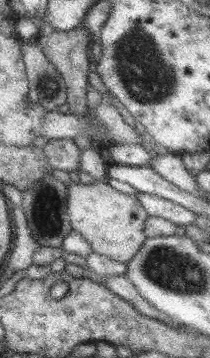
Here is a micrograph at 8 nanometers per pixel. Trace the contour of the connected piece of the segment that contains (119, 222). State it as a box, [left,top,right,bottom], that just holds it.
[66,182,146,263]

